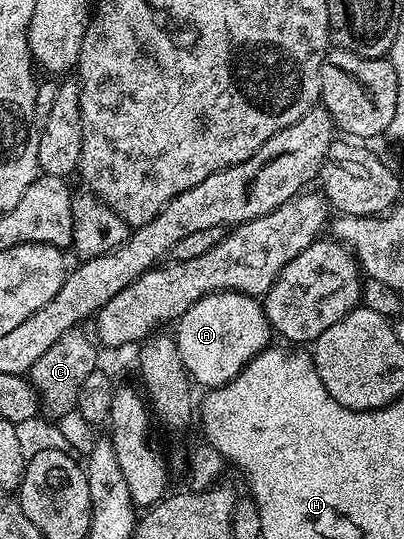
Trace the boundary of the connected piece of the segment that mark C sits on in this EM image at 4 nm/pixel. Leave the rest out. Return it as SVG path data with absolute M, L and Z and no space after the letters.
M85 328L69 329L36 363L32 363L29 371L30 381L34 384L34 390L38 392L40 409L47 418L61 419L64 415L77 410L77 395L80 394L80 387L84 384L90 372L99 368L98 352L99 346L95 338L85 333Z

